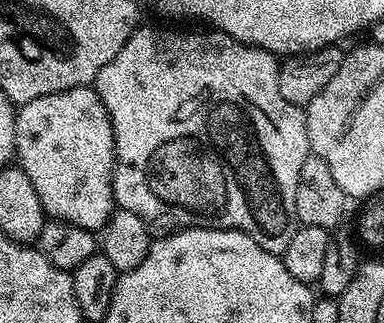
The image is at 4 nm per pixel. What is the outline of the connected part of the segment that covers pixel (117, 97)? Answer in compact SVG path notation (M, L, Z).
M139 27L128 38L128 42L124 42L124 46L120 46L120 54L116 54L116 58L112 58L112 62L108 62L108 66L104 66L104 70L100 70L100 74L93 82L93 89L97 92L99 98L104 102L104 106L110 115L112 122L112 130L114 131L114 202L118 208L128 210L132 214L136 214L136 218L140 218L146 223L146 227L151 230L157 230L162 234L172 232L180 232L183 228L235 228L244 234L248 234L256 242L260 242L260 246L264 246L264 250L280 254L284 250L284 246L288 246L288 241L292 239L292 234L296 234L299 222L296 218L296 182L300 178L300 166L304 166L304 162L312 154L310 143L308 142L308 130L306 129L306 114L299 105L288 102L288 98L284 98L284 94L280 94L280 67L279 57L272 52L265 52L263 48L254 48L251 44L241 44L236 38L232 38L227 32L217 30L205 30L206 32L173 32L170 28L145 28Z

